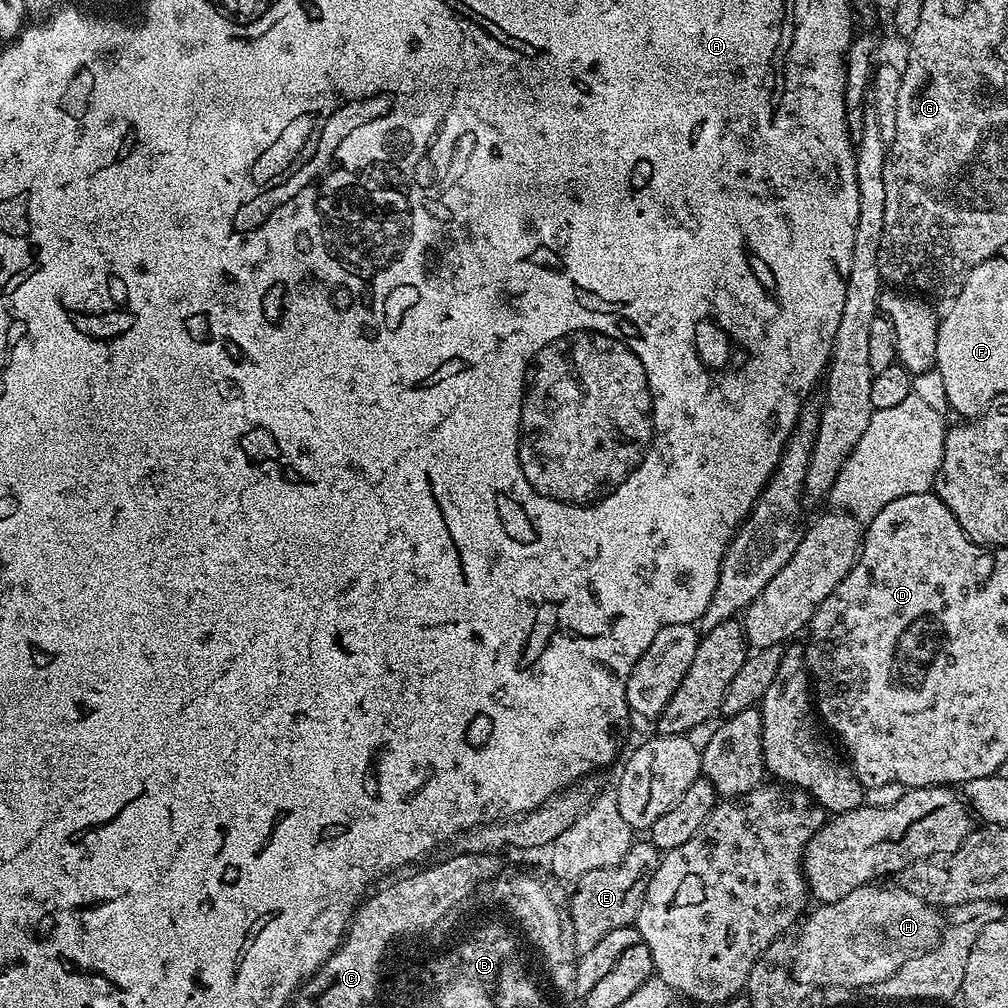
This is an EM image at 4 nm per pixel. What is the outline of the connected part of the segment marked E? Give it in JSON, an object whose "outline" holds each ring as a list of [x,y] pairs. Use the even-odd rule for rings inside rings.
{"outline":[[[637,839],[617,865],[590,870],[575,880],[573,888],[576,889],[571,889],[568,912],[577,953],[594,950],[594,946],[598,946],[598,942],[602,942],[610,930],[635,925],[636,915],[644,901],[650,878],[654,878],[654,870],[658,870],[661,855],[651,839]]]}

